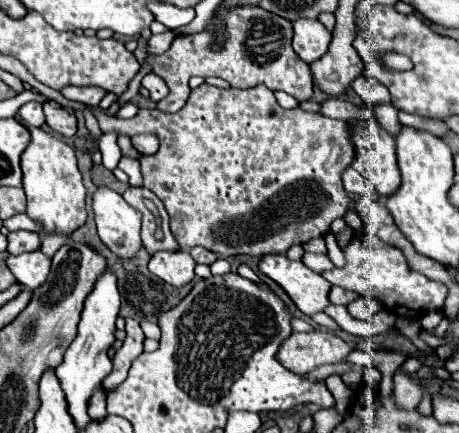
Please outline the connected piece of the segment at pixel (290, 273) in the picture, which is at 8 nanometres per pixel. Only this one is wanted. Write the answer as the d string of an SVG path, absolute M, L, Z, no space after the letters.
M282 253L264 255L258 269L262 275L278 283L302 313L314 315L330 305L328 293L332 285L302 261L292 261Z

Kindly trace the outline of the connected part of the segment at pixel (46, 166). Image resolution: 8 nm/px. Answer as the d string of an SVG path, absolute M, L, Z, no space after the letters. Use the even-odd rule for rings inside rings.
M24 121L20 123L30 131L28 149L24 149L20 157L22 187L28 197L26 215L40 221L44 225L44 233L72 233L86 221L86 187L82 185L82 175L76 167L74 149L40 127L30 127Z

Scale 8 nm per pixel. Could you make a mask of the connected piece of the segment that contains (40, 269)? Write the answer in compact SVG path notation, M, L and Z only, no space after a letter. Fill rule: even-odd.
M42 251L22 253L16 257L10 255L8 267L22 285L30 289L38 289L50 273L50 257L46 257Z

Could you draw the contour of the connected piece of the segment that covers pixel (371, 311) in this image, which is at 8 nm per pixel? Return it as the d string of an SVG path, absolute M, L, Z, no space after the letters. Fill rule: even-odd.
M358 297L358 299L354 299L346 309L348 309L348 313L350 313L354 319L370 319L372 315L375 315L382 309L382 306L378 301L370 299L370 297Z

